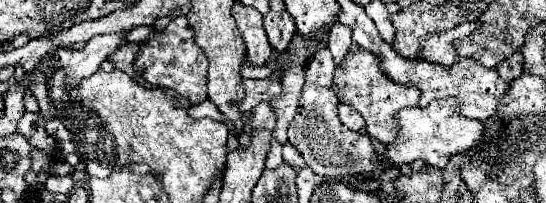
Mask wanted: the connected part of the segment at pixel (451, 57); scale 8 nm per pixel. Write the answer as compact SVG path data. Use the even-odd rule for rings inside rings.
M468 21L462 25L456 25L454 29L442 33L442 35L430 35L428 39L422 41L422 57L432 63L442 63L442 65L452 65L458 61L454 41L468 37L470 33L476 33L480 29L478 21Z

